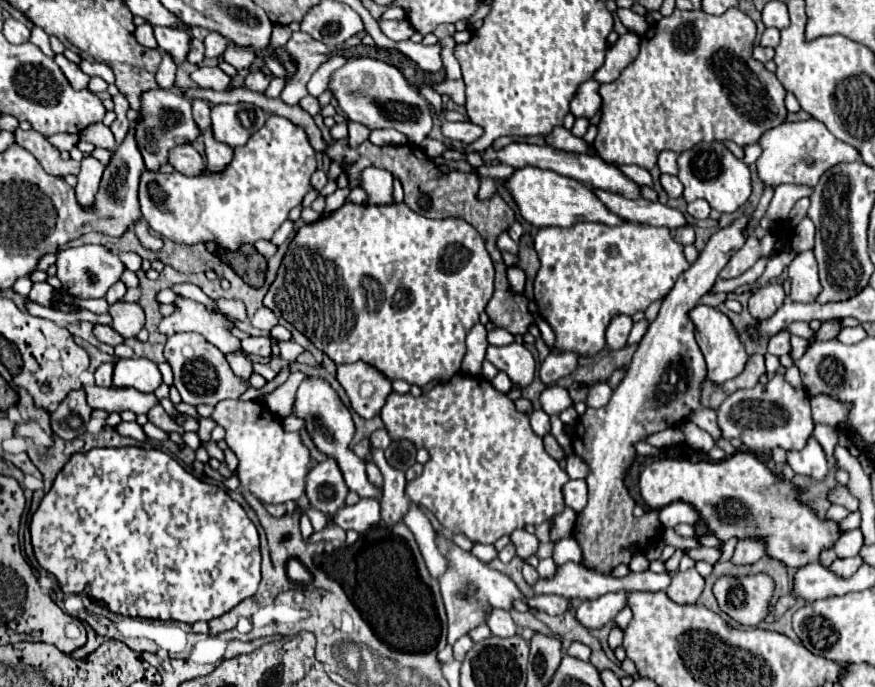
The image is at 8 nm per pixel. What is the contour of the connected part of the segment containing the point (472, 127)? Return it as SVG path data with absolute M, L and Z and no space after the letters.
M442 120L442 136L448 138L450 142L462 142L462 144L472 144L484 134L484 128L472 122L448 122Z

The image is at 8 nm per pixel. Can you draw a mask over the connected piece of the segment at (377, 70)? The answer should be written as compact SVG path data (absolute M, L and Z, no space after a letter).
M350 58L342 68L332 72L330 76L330 92L338 100L340 110L352 122L360 122L374 128L396 128L398 132L406 134L408 140L416 146L432 130L432 116L430 106L402 76L402 72L386 62L374 58Z

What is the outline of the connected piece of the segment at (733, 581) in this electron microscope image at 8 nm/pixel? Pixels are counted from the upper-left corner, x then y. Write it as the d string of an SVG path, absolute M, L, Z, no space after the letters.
M760 572L752 576L720 576L714 596L720 608L744 626L760 624L770 612L774 580Z

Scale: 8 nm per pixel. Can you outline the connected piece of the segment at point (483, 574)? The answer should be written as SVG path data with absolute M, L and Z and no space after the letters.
M436 530L436 544L438 544L440 552L448 560L448 570L438 578L440 588L442 588L444 606L446 606L446 612L448 612L448 644L454 644L460 636L464 636L470 630L474 630L476 626L484 624L494 608L512 610L514 608L514 600L522 600L530 608L534 606L534 608L544 610L544 612L548 612L552 616L564 614L568 610L570 600L560 598L560 596L534 596L534 598L526 598L508 576L504 576L498 570L492 570L488 564L480 562L472 552L462 550L460 546L456 546L452 542L452 538L444 536L438 530Z

